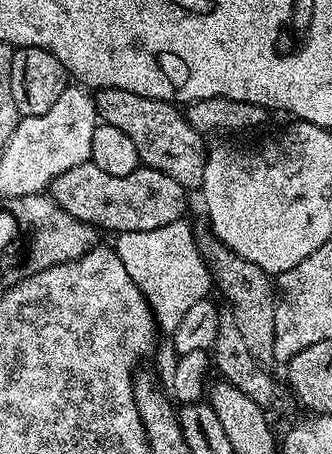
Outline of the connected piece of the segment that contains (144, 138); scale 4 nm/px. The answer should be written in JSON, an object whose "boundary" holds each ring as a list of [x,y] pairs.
{"boundary":[[[117,88],[99,89],[94,99],[97,117],[105,124],[118,126],[122,134],[128,135],[130,142],[134,142],[134,150],[138,150],[143,167],[153,168],[174,178],[174,182],[185,190],[199,189],[208,157],[205,137],[190,126],[187,115],[177,105]]]}

